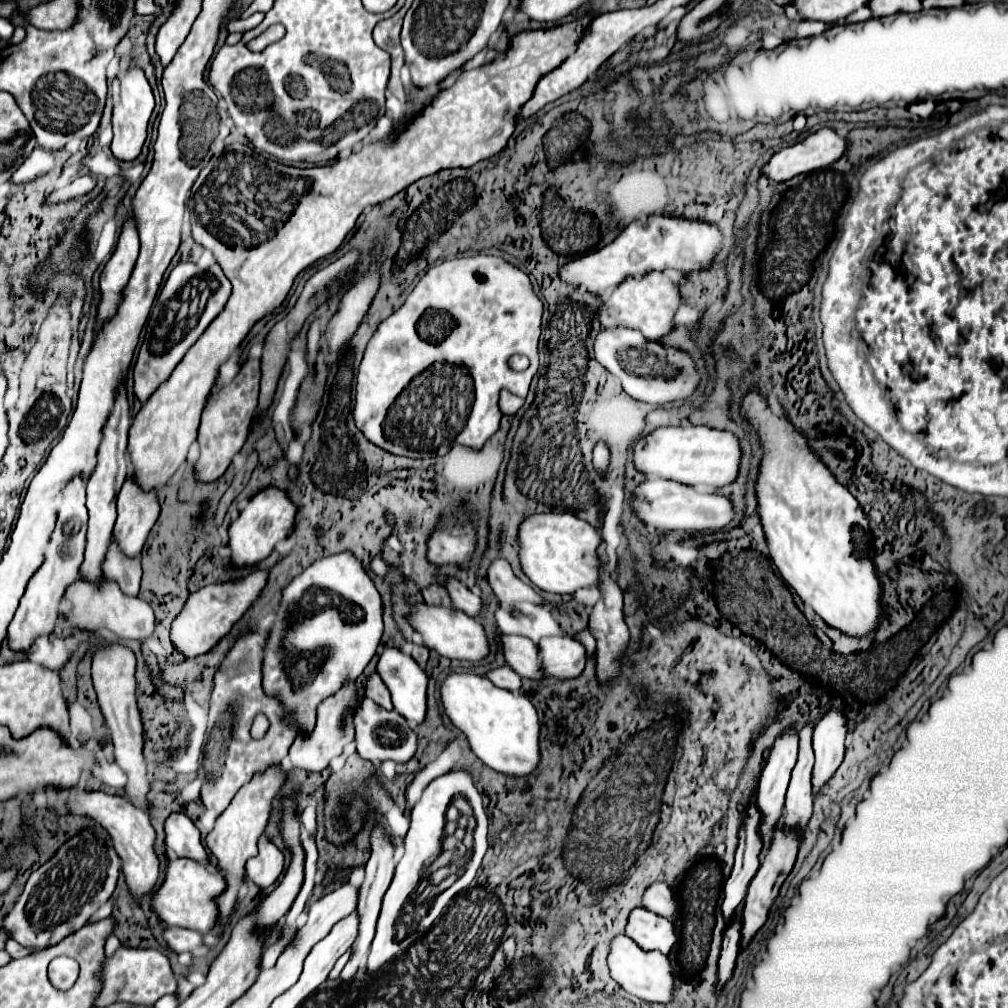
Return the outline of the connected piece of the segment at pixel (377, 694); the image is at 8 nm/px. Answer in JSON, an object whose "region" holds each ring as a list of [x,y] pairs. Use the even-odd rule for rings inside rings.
{"region":[[[372,674],[368,678],[368,684],[366,684],[366,696],[372,698],[376,704],[380,704],[382,708],[386,710],[392,710],[392,698],[390,698],[390,692],[386,688],[386,684],[382,684],[380,676],[378,674]]]}

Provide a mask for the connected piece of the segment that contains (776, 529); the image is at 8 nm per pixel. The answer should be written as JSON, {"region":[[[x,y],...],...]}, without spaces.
{"region":[[[750,392],[744,398],[742,412],[756,424],[764,442],[764,460],[758,474],[758,512],[768,538],[772,560],[782,580],[808,604],[828,626],[840,630],[850,638],[866,638],[880,628],[880,620],[886,616],[882,606],[882,580],[874,564],[872,532],[868,516],[862,512],[858,500],[840,486],[830,470],[808,448],[806,438],[790,426],[784,418],[772,414],[764,396]]]}

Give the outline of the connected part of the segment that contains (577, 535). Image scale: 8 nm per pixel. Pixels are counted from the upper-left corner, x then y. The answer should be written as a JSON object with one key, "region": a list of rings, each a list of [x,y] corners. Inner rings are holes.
{"region":[[[536,514],[520,526],[520,562],[526,576],[544,592],[576,594],[582,588],[600,588],[600,568],[604,566],[598,548],[604,538],[598,528],[574,514]]]}

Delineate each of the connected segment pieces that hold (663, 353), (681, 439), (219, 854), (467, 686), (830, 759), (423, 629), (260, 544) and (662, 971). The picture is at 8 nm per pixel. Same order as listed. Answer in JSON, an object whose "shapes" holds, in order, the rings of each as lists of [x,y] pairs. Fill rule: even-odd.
{"shapes":[[[[628,328],[604,330],[602,334],[596,336],[594,356],[608,372],[612,372],[620,380],[624,392],[640,402],[656,406],[682,402],[690,398],[700,386],[700,374],[696,370],[696,362],[688,352],[662,342],[646,340],[636,330]]],[[[708,426],[658,428],[634,444],[634,464],[642,474],[646,474],[646,479],[636,488],[632,506],[642,522],[658,530],[724,530],[734,522],[734,504],[730,498],[718,494],[717,489],[736,480],[740,460],[740,440],[728,430]]],[[[270,764],[268,768],[264,768],[264,772],[256,772],[256,778],[252,778],[248,784],[244,784],[244,788],[238,790],[230,806],[218,816],[214,830],[206,836],[206,846],[218,858],[218,866],[226,872],[226,882],[228,882],[226,892],[216,900],[222,918],[228,918],[236,904],[238,888],[244,876],[244,864],[248,858],[256,856],[258,852],[258,838],[264,834],[268,826],[272,814],[272,800],[278,796],[284,782],[286,782],[286,772],[278,764]]],[[[450,674],[442,688],[444,712],[452,724],[468,738],[472,752],[492,770],[524,778],[540,764],[540,722],[536,708],[518,692],[494,686],[488,678],[474,674]]],[[[834,710],[834,718],[822,718],[812,736],[812,748],[816,754],[812,770],[812,794],[816,796],[822,786],[834,776],[844,760],[844,738],[846,738],[846,718]]],[[[416,604],[414,614],[410,616],[412,626],[424,636],[424,642],[428,648],[434,648],[440,656],[446,656],[450,660],[468,660],[468,662],[480,662],[488,658],[490,654],[490,642],[482,628],[482,624],[470,616],[466,616],[460,610],[450,610],[448,606],[428,606],[428,604]]],[[[264,488],[260,490],[250,502],[248,506],[240,512],[240,516],[236,520],[232,520],[228,534],[228,548],[230,548],[230,568],[250,568],[256,566],[260,560],[264,560],[266,556],[270,556],[270,552],[274,550],[276,542],[286,538],[288,530],[294,524],[294,516],[296,516],[296,506],[288,500],[288,496],[278,490],[278,488]]],[[[616,936],[612,940],[608,966],[612,978],[630,994],[656,1004],[670,1004],[674,1000],[674,986],[676,986],[676,972],[668,956],[660,952],[646,952],[628,936]]]]}

